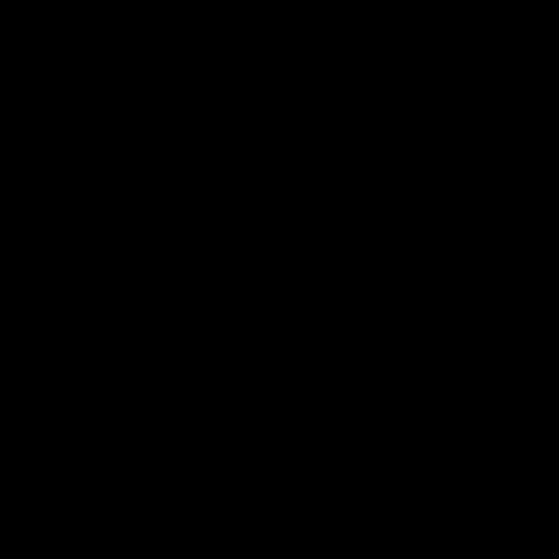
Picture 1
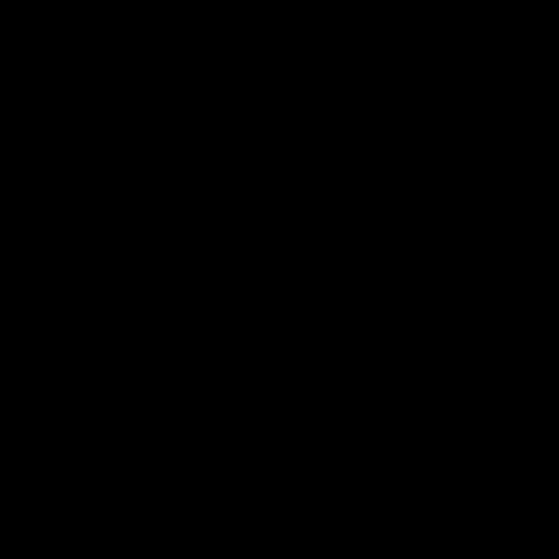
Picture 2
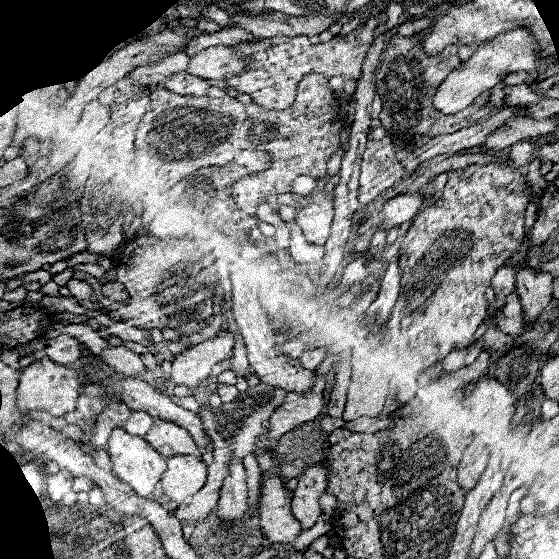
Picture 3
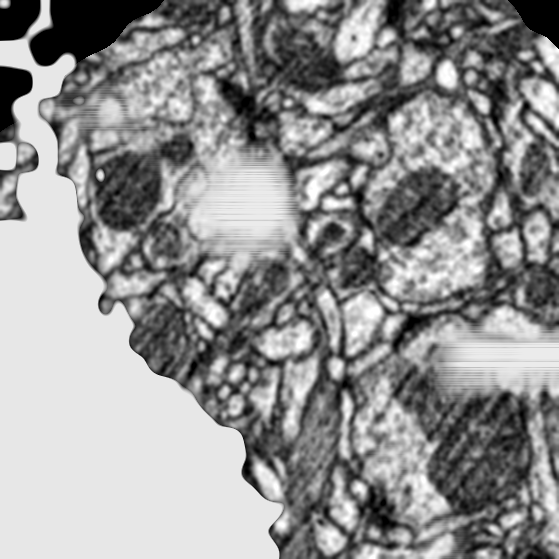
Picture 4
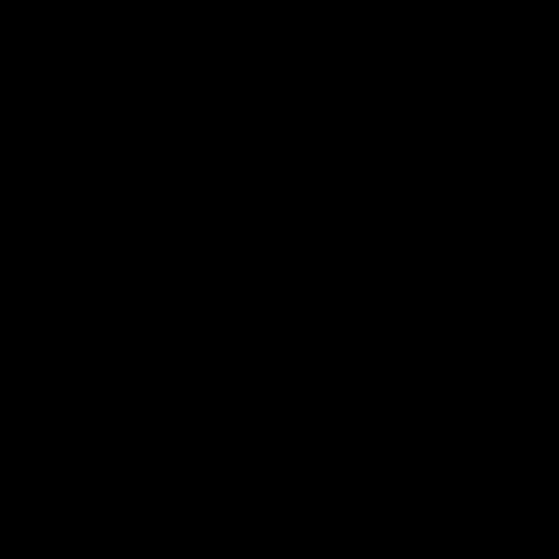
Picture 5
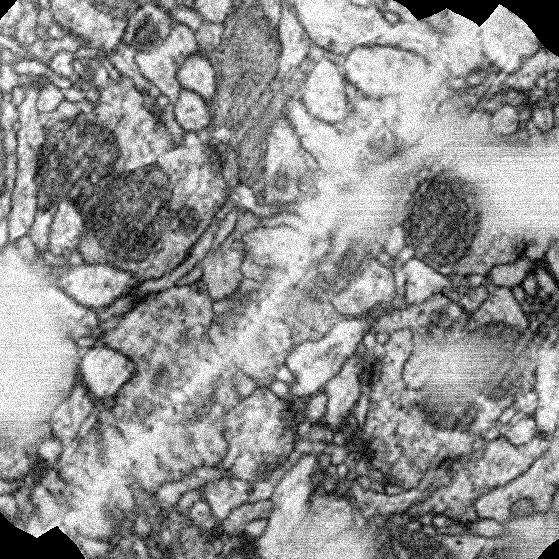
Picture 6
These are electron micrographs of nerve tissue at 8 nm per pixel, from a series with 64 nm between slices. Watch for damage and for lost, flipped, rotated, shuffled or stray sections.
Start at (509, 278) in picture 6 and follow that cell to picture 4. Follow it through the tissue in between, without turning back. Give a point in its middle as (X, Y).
(116, 284)

